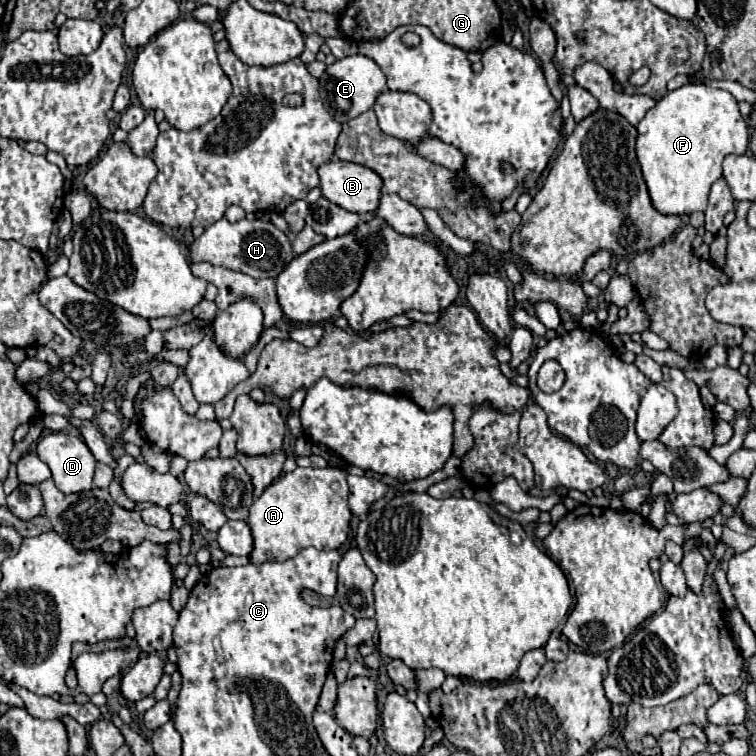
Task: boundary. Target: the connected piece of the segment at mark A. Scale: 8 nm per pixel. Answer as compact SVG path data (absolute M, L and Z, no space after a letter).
M296 467L280 481L274 481L250 507L248 527L254 537L250 563L262 565L266 561L288 561L306 547L338 549L350 531L348 485L346 471L334 467Z

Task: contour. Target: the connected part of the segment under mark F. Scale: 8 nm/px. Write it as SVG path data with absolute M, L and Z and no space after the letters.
M684 85L676 91L668 91L636 127L636 157L656 211L664 215L690 215L704 211L708 203L710 187L722 171L722 159L728 153L744 155L748 149L748 127L738 111L738 101L722 89L708 85Z

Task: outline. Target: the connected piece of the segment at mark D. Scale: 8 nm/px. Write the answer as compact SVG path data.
M50 433L38 441L36 453L50 467L52 479L62 493L92 489L96 459L82 437Z

